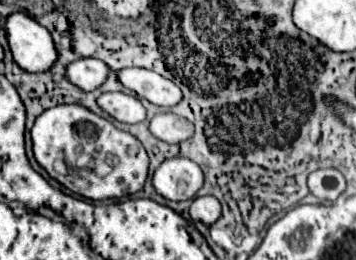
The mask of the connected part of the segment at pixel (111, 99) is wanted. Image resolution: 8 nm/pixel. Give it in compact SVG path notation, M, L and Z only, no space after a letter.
M102 93L98 97L98 105L102 111L122 123L140 123L146 119L144 105L126 93Z

